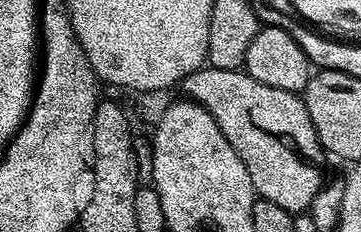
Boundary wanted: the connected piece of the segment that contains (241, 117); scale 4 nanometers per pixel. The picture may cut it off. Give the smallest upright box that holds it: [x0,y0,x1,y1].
[179,66,327,214]

